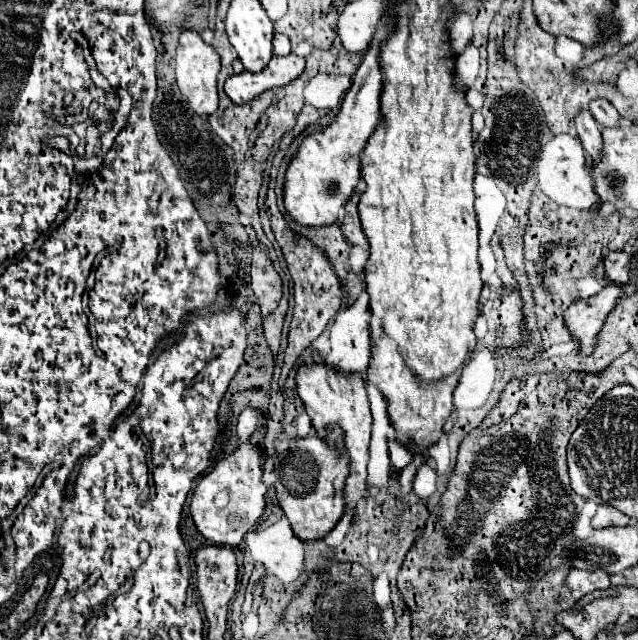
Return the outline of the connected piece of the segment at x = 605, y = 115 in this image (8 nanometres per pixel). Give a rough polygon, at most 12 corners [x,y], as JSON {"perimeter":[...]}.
{"perimeter":[[605,99],[589,103],[601,127],[619,125],[617,109]]}

